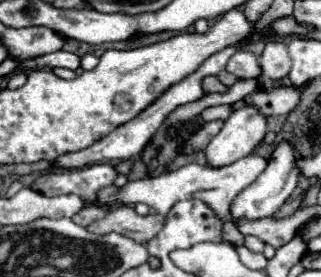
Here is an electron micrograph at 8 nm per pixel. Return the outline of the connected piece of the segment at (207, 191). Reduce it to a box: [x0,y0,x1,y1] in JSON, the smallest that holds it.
[96,155,266,249]

